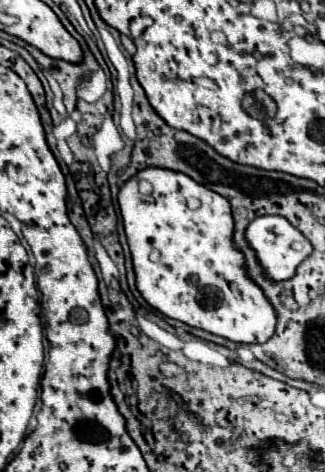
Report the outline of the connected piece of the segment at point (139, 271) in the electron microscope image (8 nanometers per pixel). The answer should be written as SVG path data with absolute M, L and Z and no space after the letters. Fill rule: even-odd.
M146 168L120 188L118 204L134 262L136 288L152 308L232 342L262 344L274 334L276 312L264 292L244 278L244 256L234 248L234 220L224 196L186 174ZM140 180L152 184L152 196L140 194Z

